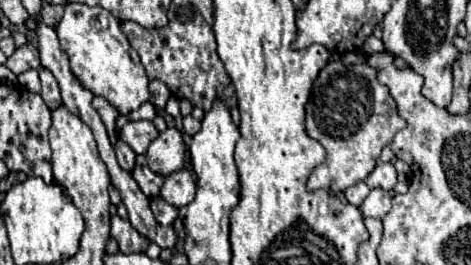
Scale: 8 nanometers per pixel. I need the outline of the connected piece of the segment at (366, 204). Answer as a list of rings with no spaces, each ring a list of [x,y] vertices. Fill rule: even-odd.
[[[371,189],[367,199],[361,203],[361,211],[365,217],[383,219],[391,209],[391,195],[385,189]]]

